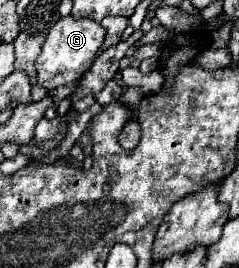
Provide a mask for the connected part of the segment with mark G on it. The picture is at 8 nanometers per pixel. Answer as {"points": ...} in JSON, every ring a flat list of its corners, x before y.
{"points":[[74,17,60,19,50,29,42,45,42,53,38,55,38,61,36,61,38,85,52,91,56,87,64,87,78,81,78,77,82,77,84,71,90,69,94,57,100,53,104,45,104,37,106,37,106,29,100,23,94,23,90,19,74,19]]}

